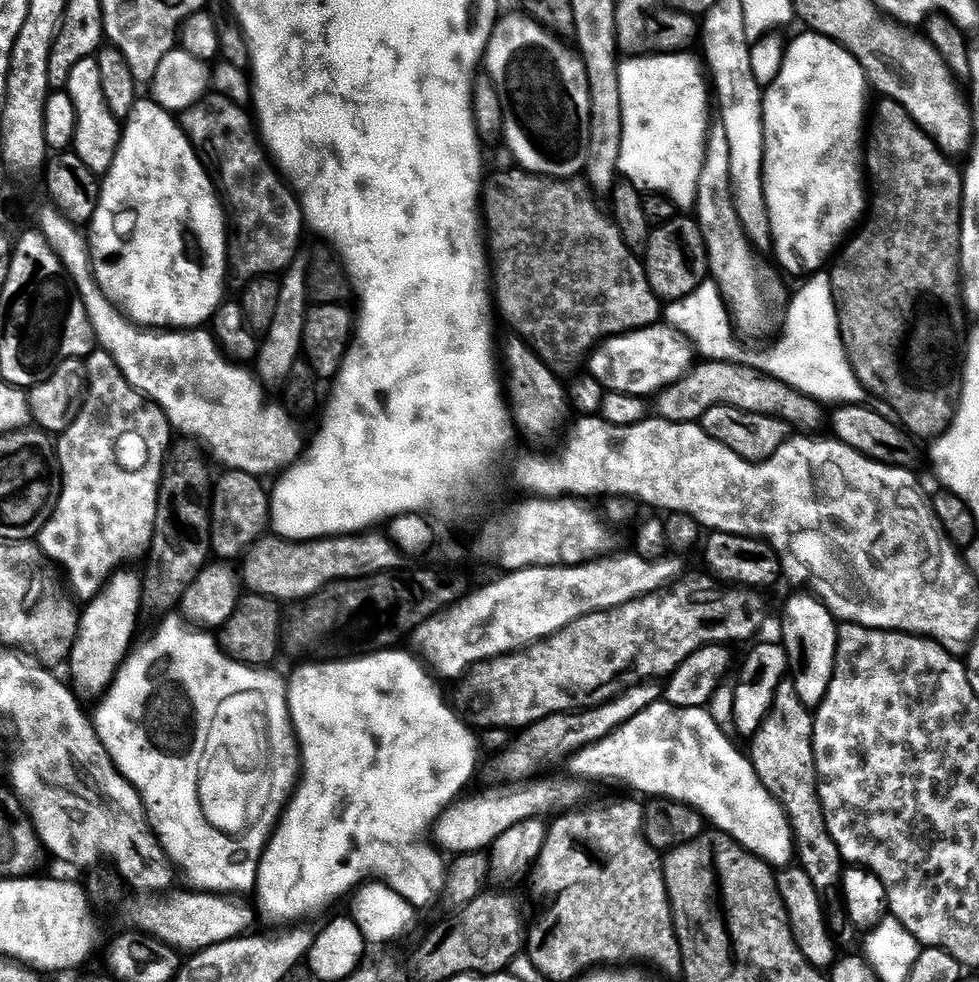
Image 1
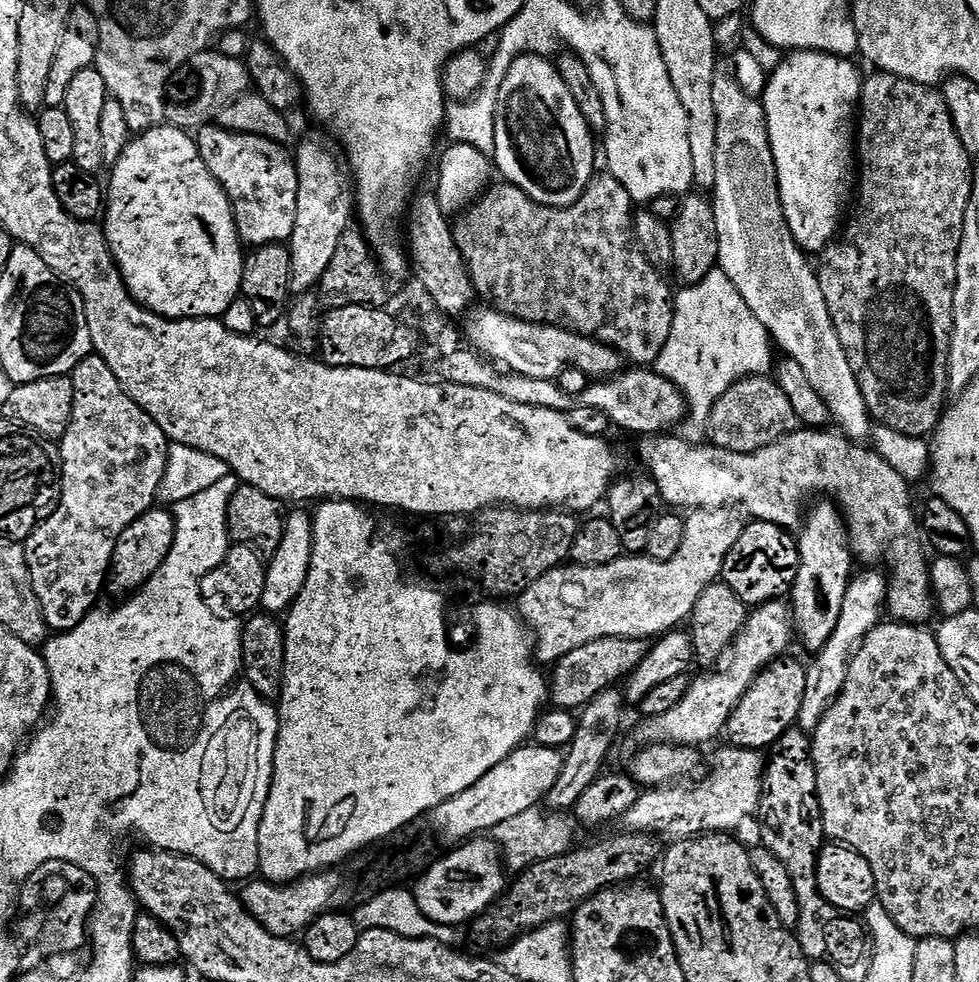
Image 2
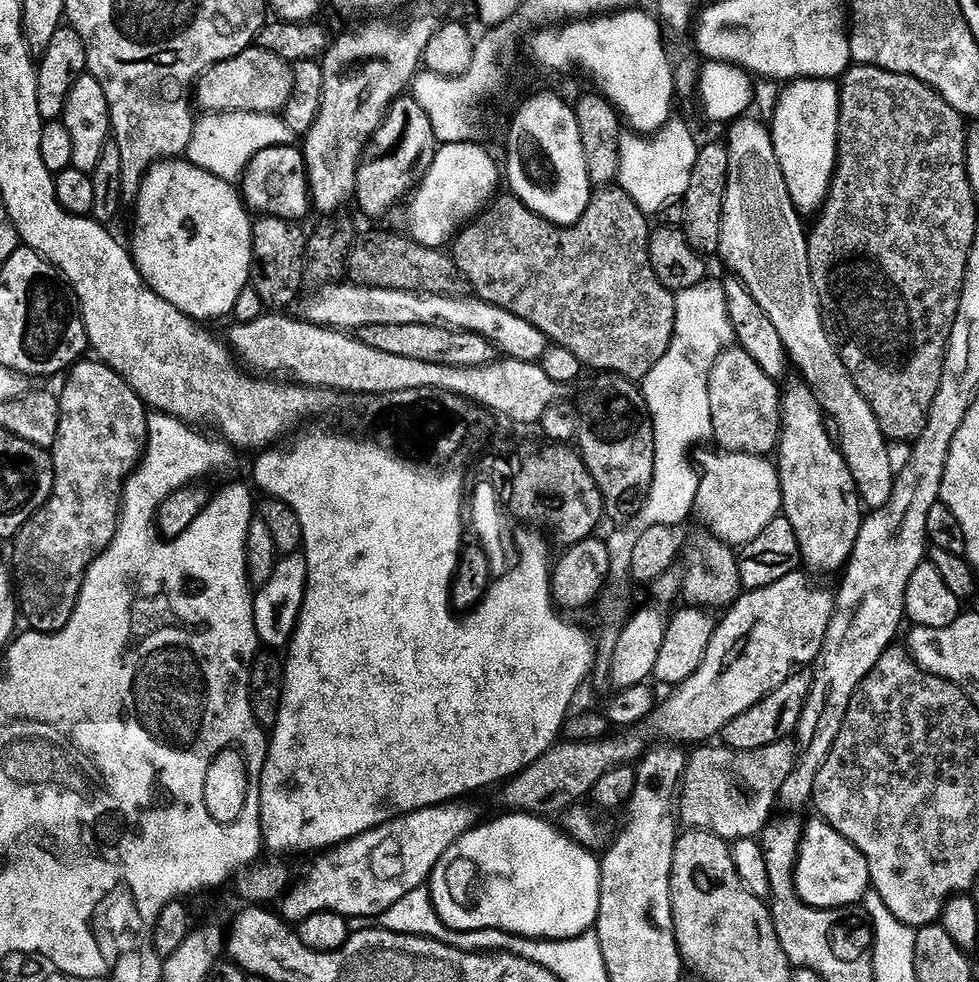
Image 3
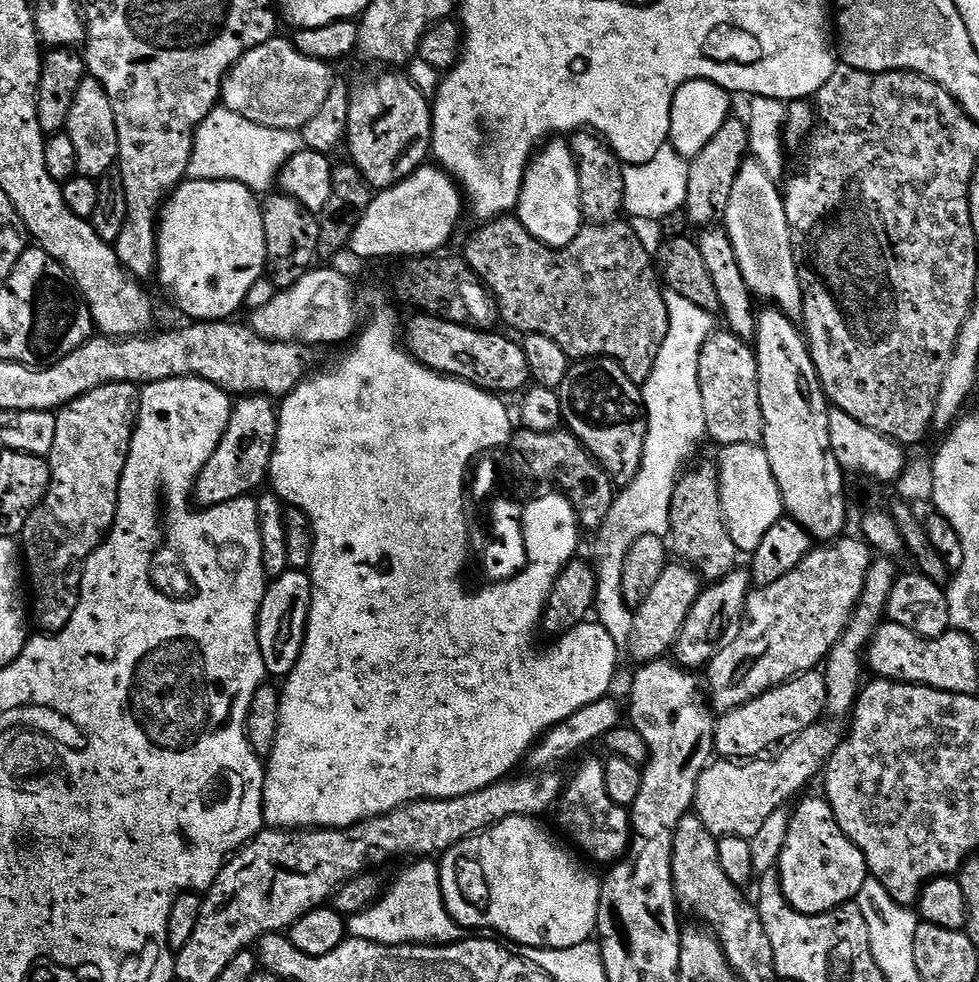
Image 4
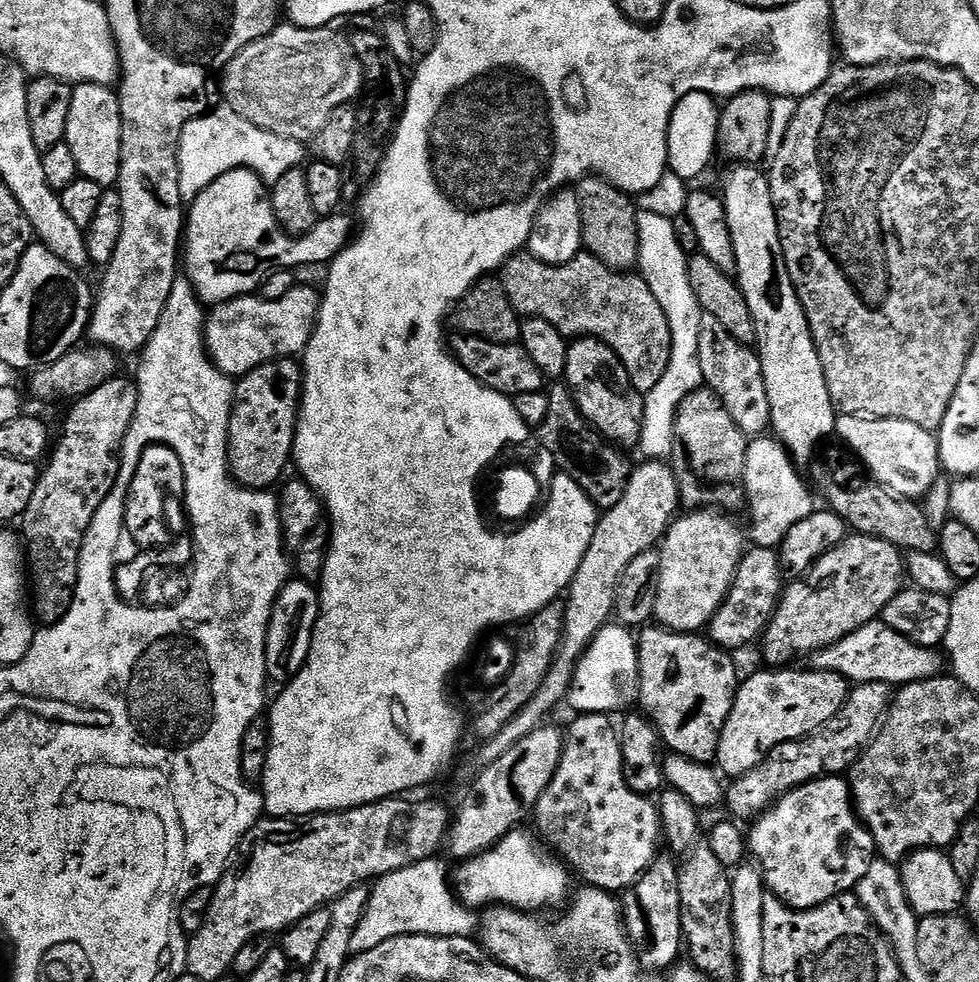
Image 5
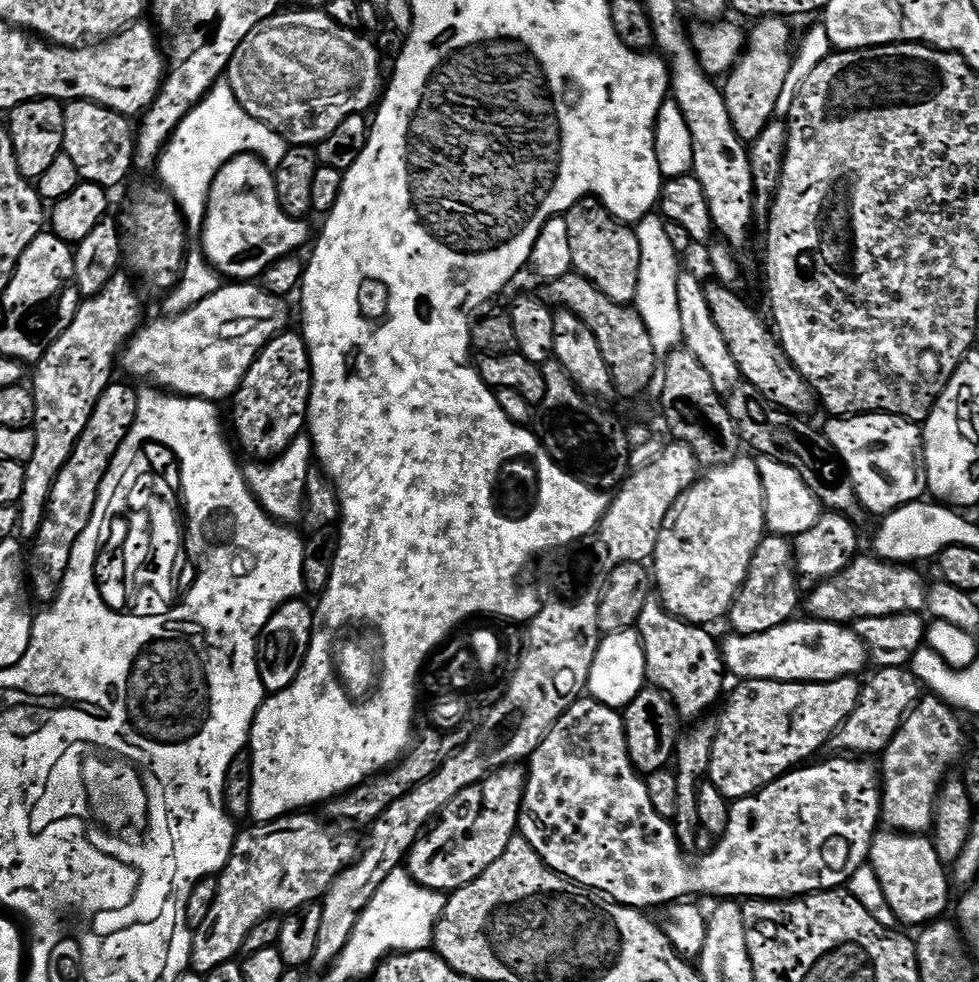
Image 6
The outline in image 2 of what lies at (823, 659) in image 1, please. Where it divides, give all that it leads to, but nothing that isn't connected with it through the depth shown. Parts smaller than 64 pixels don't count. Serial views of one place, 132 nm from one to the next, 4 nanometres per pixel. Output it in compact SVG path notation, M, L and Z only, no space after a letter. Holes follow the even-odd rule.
M835 503L816 504L807 509L802 521L802 527L798 532L800 545L800 565L798 566L798 578L794 582L790 593L790 607L794 621L794 632L800 640L809 648L812 654L820 653L830 642L830 634L834 634L834 626L838 626L838 614L842 614L842 602L846 598L848 583L854 579L852 564L852 546L848 538L848 525L844 522L844 513Z

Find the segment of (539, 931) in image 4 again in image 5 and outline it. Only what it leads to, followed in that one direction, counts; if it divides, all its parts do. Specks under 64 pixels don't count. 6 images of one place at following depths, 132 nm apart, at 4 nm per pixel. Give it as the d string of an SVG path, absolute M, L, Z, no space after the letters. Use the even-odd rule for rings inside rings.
M522 828L512 831L504 836L495 847L483 852L482 855L463 861L457 867L459 869L454 872L454 890L457 899L466 908L484 910L491 906L505 906L515 908L517 911L540 912L546 906L554 906L560 903L565 895L565 898L569 895L569 869L562 860L546 851L533 833L530 835L524 831L525 829Z

